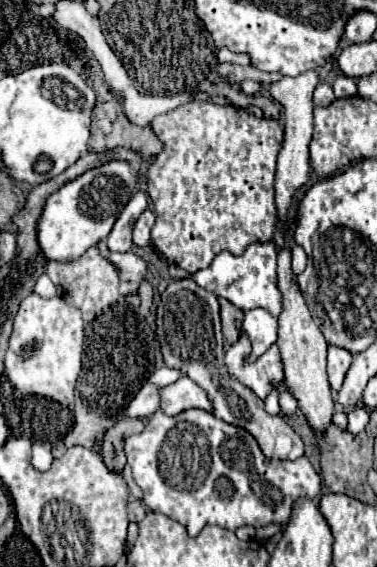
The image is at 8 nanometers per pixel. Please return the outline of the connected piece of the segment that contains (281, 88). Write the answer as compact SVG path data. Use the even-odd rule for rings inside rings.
M309 70L303 72L301 76L283 76L279 82L273 82L269 86L271 96L283 106L283 114L285 114L285 140L283 140L283 148L279 152L277 158L277 182L275 182L275 202L277 202L277 210L279 210L279 218L287 220L287 210L293 198L293 192L301 186L307 184L309 180L309 172L311 172L311 164L309 164L309 142L311 142L311 134L313 134L313 90L319 82L317 72Z

